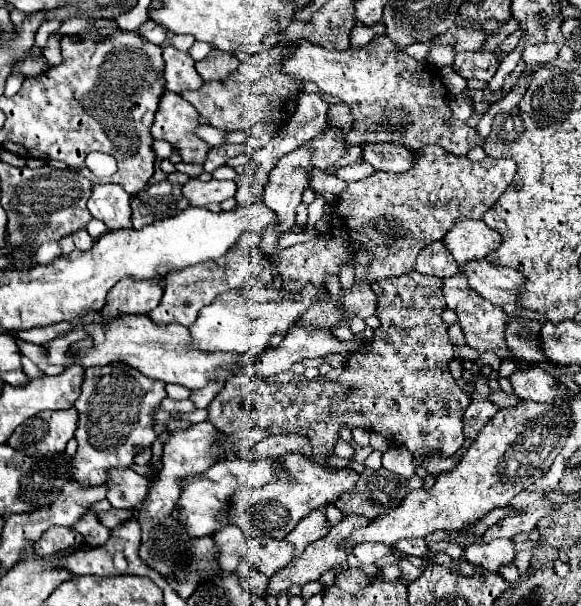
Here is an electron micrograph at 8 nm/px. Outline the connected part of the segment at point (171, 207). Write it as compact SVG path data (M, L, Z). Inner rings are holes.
M164 180L148 186L132 198L132 224L134 228L148 226L154 220L172 218L180 210L186 210L190 202L182 196L182 186Z

